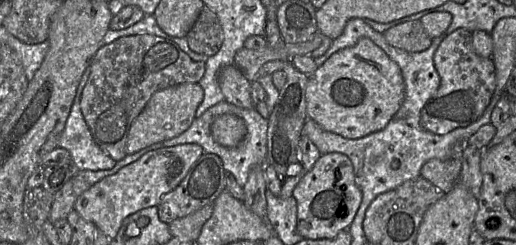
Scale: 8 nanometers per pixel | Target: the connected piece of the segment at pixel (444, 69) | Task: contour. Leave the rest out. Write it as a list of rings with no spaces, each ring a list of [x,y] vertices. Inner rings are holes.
[[[464,28],[453,31],[443,39],[433,61],[440,85],[421,110],[420,125],[426,131],[443,135],[479,119],[492,99],[496,87],[496,69],[491,58],[481,57],[474,52],[471,32]]]

